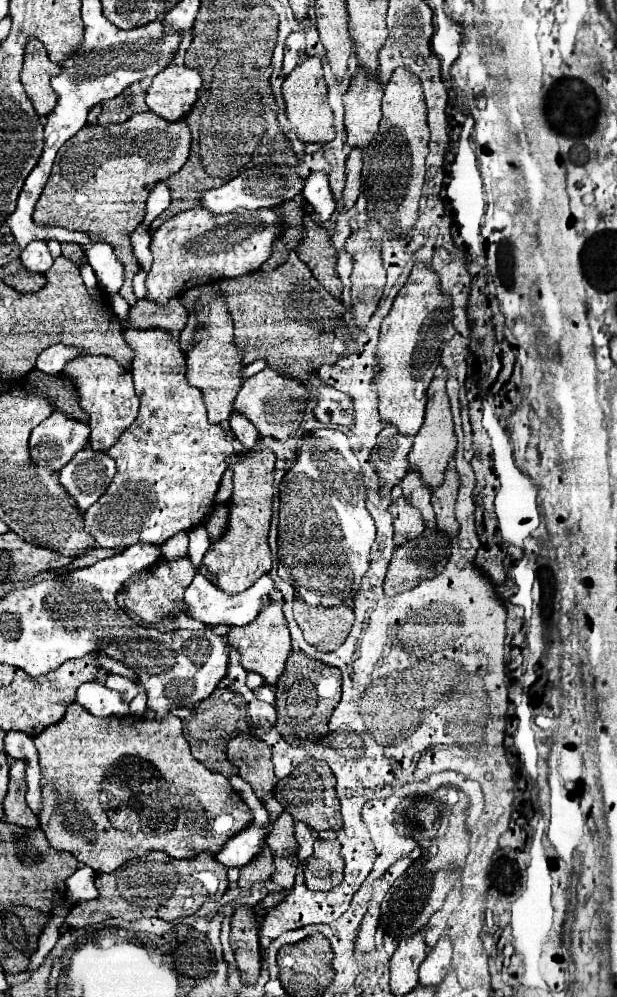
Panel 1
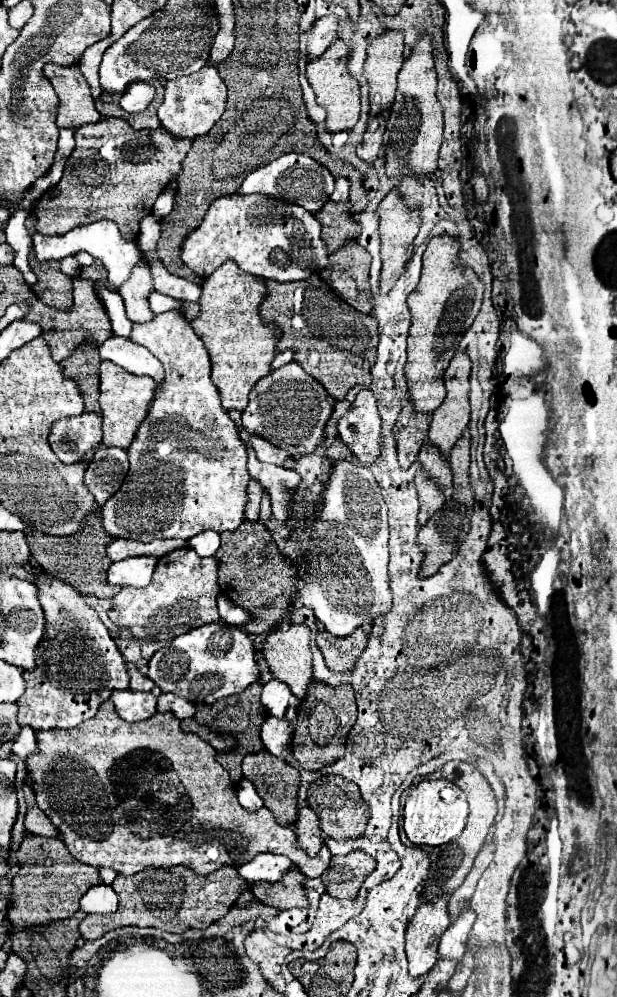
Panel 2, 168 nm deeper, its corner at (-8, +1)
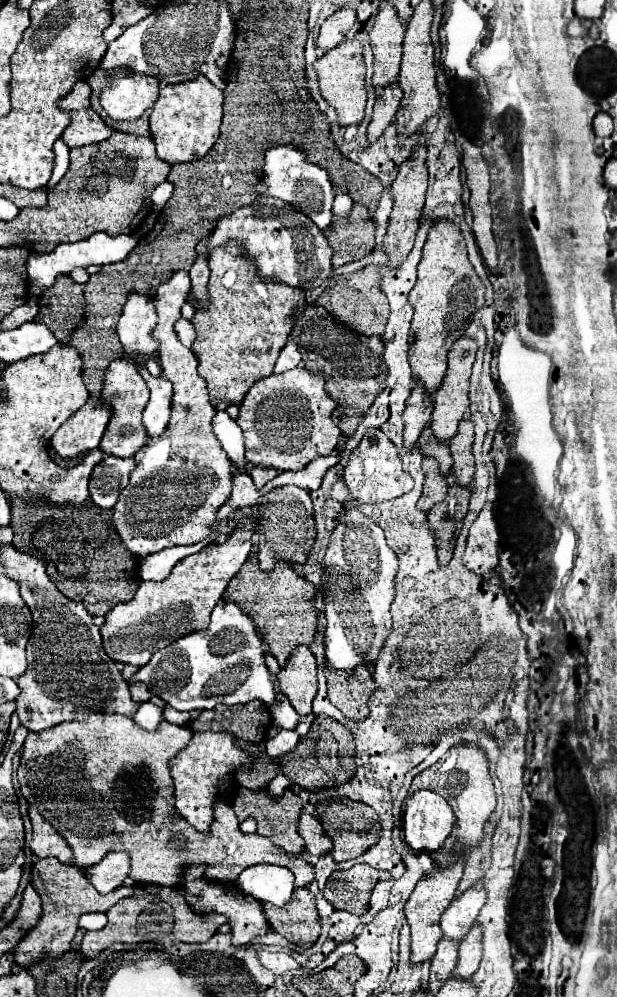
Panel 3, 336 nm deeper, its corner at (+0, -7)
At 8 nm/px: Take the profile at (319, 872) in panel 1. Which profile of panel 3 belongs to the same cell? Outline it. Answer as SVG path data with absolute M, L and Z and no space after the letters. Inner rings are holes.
M356 865L352 869L334 871L328 877L322 893L334 909L344 909L352 915L362 915L368 907L372 887L382 879L390 879L390 873L372 869L370 865Z

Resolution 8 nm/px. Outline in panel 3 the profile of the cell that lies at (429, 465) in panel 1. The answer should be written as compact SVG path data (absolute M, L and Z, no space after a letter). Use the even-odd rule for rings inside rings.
M464 337L458 339L456 345L448 353L448 371L446 371L446 377L440 389L434 395L434 411L432 411L432 421L430 421L430 429L438 441L450 441L458 431L458 423L466 417L466 411L470 405L468 403L468 381L470 381L470 369L474 363L474 355L476 355L476 343Z

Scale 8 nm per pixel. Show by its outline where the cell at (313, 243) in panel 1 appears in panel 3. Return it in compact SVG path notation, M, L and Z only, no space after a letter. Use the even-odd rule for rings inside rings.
M374 265L358 269L352 275L334 275L332 279L328 279L328 285L316 303L328 309L340 323L348 325L352 331L380 337L380 333L384 333L384 321L388 319L388 299L380 293L378 281L380 275Z

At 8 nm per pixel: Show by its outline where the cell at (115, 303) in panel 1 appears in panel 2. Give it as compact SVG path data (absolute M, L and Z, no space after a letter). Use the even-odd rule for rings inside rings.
M168 311L168 313L162 313L162 315L156 315L152 321L148 323L136 323L134 329L132 329L132 335L130 339L138 345L144 345L154 357L158 357L164 365L164 371L166 371L166 379L164 379L164 385L156 391L156 399L152 401L150 405L150 411L144 419L144 423L140 425L132 445L128 447L128 459L130 459L130 471L124 479L124 485L120 487L120 491L108 499L108 505L102 507L102 523L104 523L104 529L108 535L112 537L122 537L122 539L136 539L136 541L142 541L142 543L148 543L152 539L168 539L168 537L178 537L178 539L192 539L194 535L206 531L206 529L214 529L218 533L224 533L224 531L236 531L240 527L240 523L246 519L244 513L246 513L246 503L248 503L248 493L246 493L246 487L250 483L250 475L248 475L248 469L246 469L246 447L242 445L240 441L240 435L238 435L238 427L234 425L234 421L228 417L228 411L222 407L220 403L220 395L218 395L218 389L216 385L212 383L210 379L210 357L208 357L208 351L202 343L202 339L194 333L192 325L184 319L184 315L180 311Z

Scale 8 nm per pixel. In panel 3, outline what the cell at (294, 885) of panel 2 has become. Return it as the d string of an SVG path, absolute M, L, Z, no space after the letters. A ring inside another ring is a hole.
M296 889L284 907L262 903L262 913L276 933L296 945L312 945L320 935L320 917L308 889Z

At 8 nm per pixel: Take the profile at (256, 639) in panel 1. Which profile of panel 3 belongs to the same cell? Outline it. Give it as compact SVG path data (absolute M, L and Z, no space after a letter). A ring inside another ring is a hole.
M298 645L288 663L276 673L280 691L288 697L292 707L300 715L312 713L312 699L318 689L316 681L316 659L306 645Z

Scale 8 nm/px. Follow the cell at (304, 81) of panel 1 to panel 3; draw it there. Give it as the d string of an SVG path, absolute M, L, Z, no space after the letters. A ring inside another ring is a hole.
M342 41L338 47L330 49L324 57L314 63L314 71L318 73L318 87L328 105L332 105L338 113L338 125L350 127L362 121L364 105L366 105L366 89L364 89L364 59L362 59L362 43L360 41Z

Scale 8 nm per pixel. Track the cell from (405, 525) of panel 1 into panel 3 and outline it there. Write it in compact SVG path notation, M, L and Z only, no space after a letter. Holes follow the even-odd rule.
M424 459L422 469L424 469L424 489L422 489L422 497L418 501L418 509L430 511L436 503L440 503L446 497L448 483L444 477L440 477L440 469L438 469L436 461Z

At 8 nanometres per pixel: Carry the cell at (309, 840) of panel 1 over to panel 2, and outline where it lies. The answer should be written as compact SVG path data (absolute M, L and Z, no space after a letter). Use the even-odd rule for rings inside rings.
M108 701L108 703L100 705L98 713L92 719L80 723L74 729L48 729L48 731L40 729L40 731L36 731L36 741L38 741L38 749L26 761L26 767L28 767L28 773L30 773L30 787L36 793L36 803L52 819L56 829L62 833L62 839L68 845L72 857L86 863L86 865L112 867L112 869L120 871L120 875L134 875L134 873L138 873L142 869L148 869L148 867L184 865L184 867L190 867L192 871L196 871L200 875L208 875L208 873L214 873L216 869L220 869L224 865L240 867L240 865L244 865L244 861L250 861L258 853L278 853L278 855L290 857L292 863L298 867L298 871L304 873L306 877L320 877L326 871L328 863L330 863L330 851L328 851L326 845L320 849L320 853L316 857L308 857L298 847L294 829L278 825L274 821L272 813L266 807L262 807L256 813L250 813L250 811L242 809L240 803L238 803L238 797L236 797L236 785L230 781L228 771L216 761L214 747L210 743L206 743L202 737L198 737L196 733L182 731L180 719L176 719L172 713L156 713L152 719L146 719L146 721L140 721L140 723L128 723L128 721L120 719L116 709Z

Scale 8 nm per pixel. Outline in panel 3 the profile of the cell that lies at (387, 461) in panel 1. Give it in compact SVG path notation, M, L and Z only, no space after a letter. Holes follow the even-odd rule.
M420 383L414 385L412 395L406 401L406 407L402 411L404 421L404 449L414 449L420 433L424 431L428 419L432 413L432 397L428 397Z

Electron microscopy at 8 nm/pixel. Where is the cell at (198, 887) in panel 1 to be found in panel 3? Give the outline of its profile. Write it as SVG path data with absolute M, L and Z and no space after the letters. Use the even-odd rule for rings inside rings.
M134 885L134 895L120 899L112 909L108 909L108 925L100 931L86 931L82 939L82 953L88 959L94 959L102 949L112 943L140 943L152 941L164 947L170 947L178 941L182 943L204 943L208 941L222 923L228 921L222 913L196 913L188 903L188 893L180 887L160 887L156 893L150 893L144 885Z

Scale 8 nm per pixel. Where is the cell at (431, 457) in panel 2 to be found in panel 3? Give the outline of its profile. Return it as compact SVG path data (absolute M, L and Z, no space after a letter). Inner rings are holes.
M426 427L424 433L420 435L420 439L418 439L418 449L422 451L424 457L430 457L430 459L438 461L438 465L440 465L440 473L442 473L444 477L448 475L450 465L452 465L452 457L450 457L448 445L436 441L436 437L434 437L432 431L430 431L430 427Z

